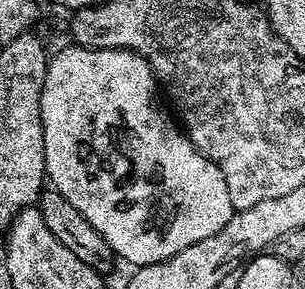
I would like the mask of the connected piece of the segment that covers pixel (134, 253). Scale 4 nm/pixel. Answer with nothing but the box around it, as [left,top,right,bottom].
[40,44,234,268]

